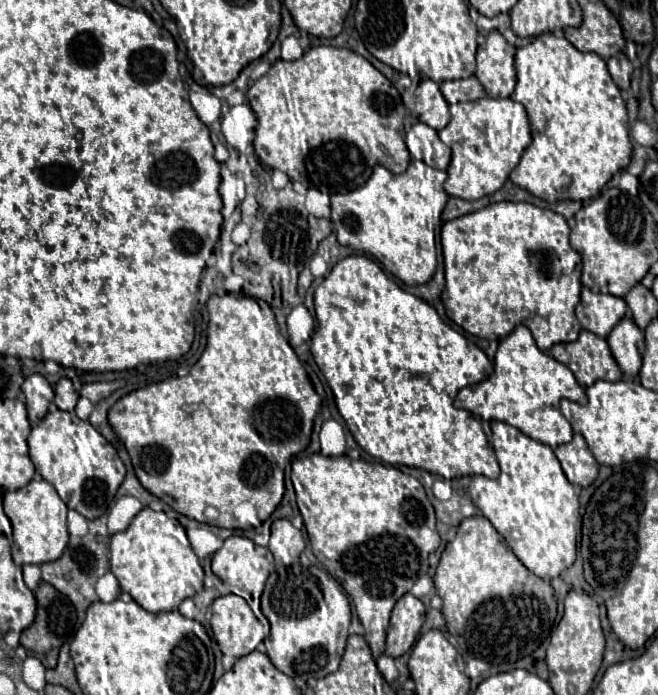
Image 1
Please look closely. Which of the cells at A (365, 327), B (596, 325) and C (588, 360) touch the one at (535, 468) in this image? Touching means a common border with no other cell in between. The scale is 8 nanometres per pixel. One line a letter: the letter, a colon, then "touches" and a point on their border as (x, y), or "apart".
A: touches (495, 456)
B: apart
C: apart

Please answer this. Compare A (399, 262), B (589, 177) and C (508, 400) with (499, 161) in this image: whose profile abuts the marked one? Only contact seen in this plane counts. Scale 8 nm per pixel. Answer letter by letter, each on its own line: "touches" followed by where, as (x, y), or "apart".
A: touches (443, 183)
B: touches (530, 133)
C: apart

